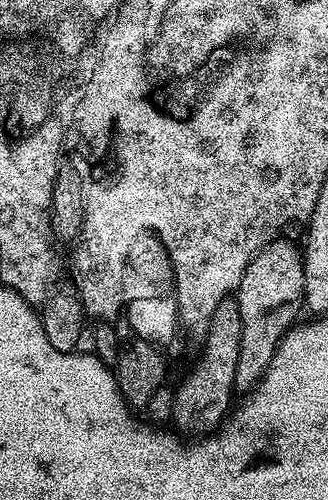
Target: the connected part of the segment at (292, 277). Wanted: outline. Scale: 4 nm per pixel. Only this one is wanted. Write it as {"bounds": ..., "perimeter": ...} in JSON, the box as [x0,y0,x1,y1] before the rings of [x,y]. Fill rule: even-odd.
{"bounds":[234,239,305,391],"perimeter":[[[274,239],[251,259],[239,283],[235,300],[239,307],[241,338],[239,364],[235,366],[234,390],[248,391],[269,370],[277,344],[293,328],[305,305],[305,258],[302,250],[289,241]]]}

